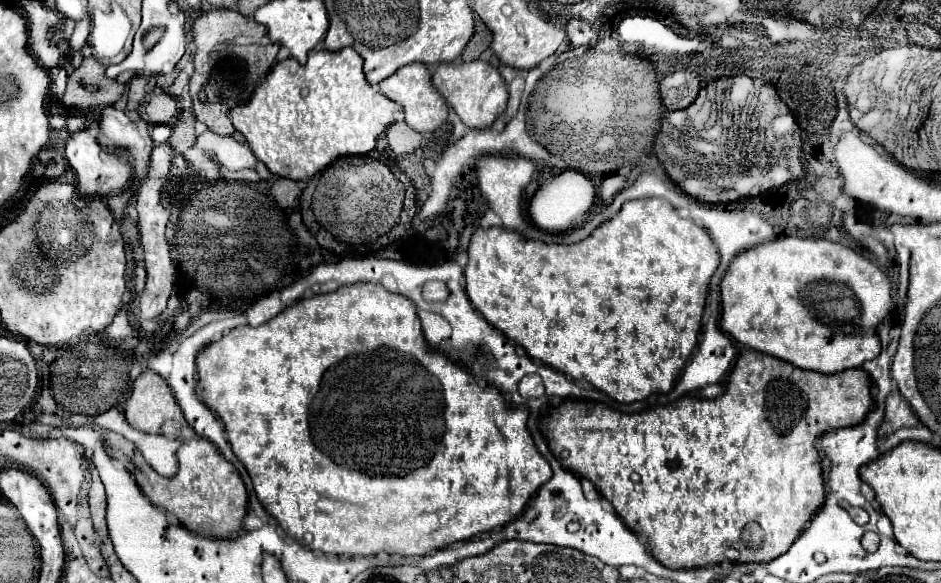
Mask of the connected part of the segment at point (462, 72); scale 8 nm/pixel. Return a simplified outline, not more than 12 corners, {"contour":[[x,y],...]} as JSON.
{"contour":[[486,61],[442,63],[432,83],[468,127],[490,127],[508,85]]}

